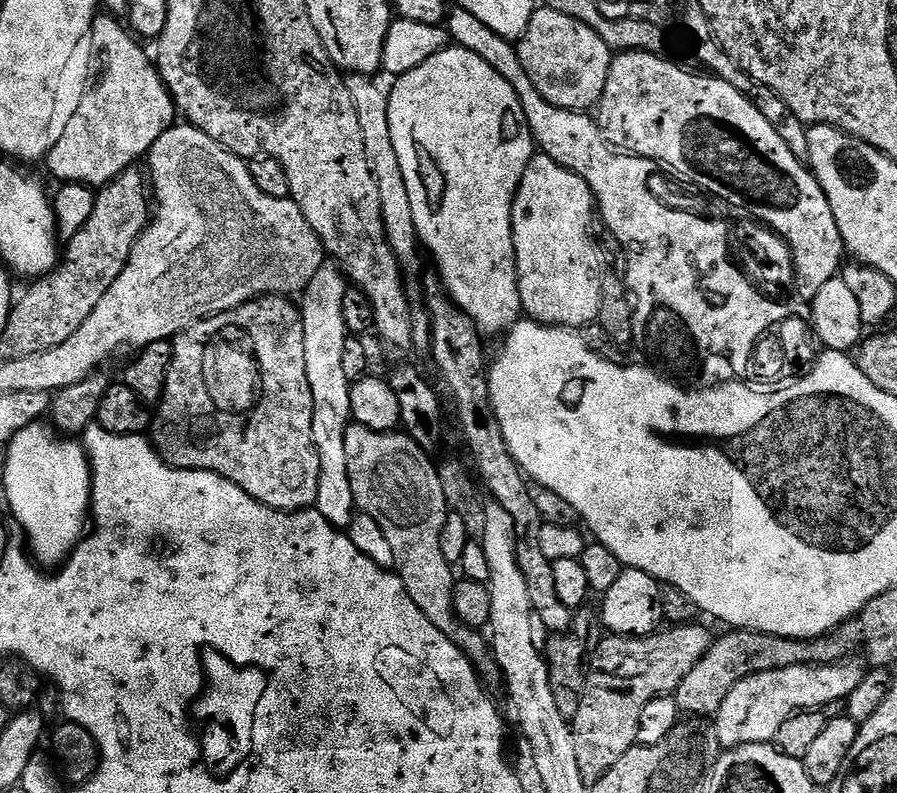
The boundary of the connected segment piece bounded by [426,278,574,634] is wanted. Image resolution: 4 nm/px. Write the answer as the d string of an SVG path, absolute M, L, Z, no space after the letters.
M433 278L428 284L428 319L432 321L432 347L430 357L436 372L440 375L439 387L443 395L452 403L452 412L456 415L456 424L460 427L460 436L468 447L468 456L476 467L475 475L479 483L489 492L491 499L512 520L512 529L516 532L516 557L518 570L526 578L526 587L530 590L532 611L542 618L543 625L550 634L569 631L574 619L573 609L562 606L558 599L558 589L554 586L552 561L542 554L538 543L538 530L542 530L541 520L534 498L530 498L530 484L520 467L514 462L502 438L502 430L492 409L492 400L488 396L488 377L486 359L480 346L482 337L476 324L460 309L447 291L442 290L439 279Z

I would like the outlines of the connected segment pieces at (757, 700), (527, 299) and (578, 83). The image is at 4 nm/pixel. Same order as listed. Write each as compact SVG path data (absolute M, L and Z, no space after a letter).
M852 662L835 664L803 664L782 670L766 670L750 678L742 678L726 702L716 711L714 723L721 749L736 748L740 744L766 744L775 741L782 722L796 712L824 710L835 700L847 701L848 695L862 682L865 669L855 668Z
M533 155L530 166L526 166L526 174L522 174L522 182L512 203L520 306L527 319L565 330L579 330L585 324L597 323L605 281L600 277L600 256L592 245L592 216L594 220L594 197L590 186L586 186L578 174L558 166L558 162L548 156Z
M543 6L537 7L530 18L530 26L526 26L516 44L516 53L522 62L522 70L526 70L526 74L530 74L530 82L534 82L534 90L538 90L538 94L542 94L542 98L546 98L546 102L554 107L565 108L571 112L588 112L599 105L614 59L612 49L606 46L606 42L602 42L602 38L598 38L594 30L590 30L590 26L574 18L566 18L566 14L558 14L558 10Z

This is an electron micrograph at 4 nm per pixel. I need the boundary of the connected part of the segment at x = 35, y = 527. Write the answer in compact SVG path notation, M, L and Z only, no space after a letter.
M47 423L18 430L6 445L4 496L37 565L52 570L63 565L86 535L92 507L92 465L83 443L57 434Z

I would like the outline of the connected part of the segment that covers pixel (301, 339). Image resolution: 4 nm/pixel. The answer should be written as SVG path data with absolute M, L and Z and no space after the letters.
M262 296L248 303L232 308L229 312L218 312L214 316L208 317L206 320L193 322L193 324L181 332L179 336L171 341L172 345L172 361L170 362L170 370L166 374L166 382L164 383L164 394L160 397L158 407L154 412L154 419L150 425L150 439L157 452L164 461L174 468L185 468L187 472L213 472L222 478L226 478L230 482L234 482L242 490L246 490L246 494L250 494L250 498L254 498L258 502L262 502L266 506L276 508L279 512L299 512L302 508L310 508L315 505L318 498L318 478L320 477L320 459L316 453L316 447L312 444L312 427L314 426L314 394L310 394L310 382L306 378L306 338L302 330L302 318L300 317L300 309L295 303L291 304L291 299L283 296Z

